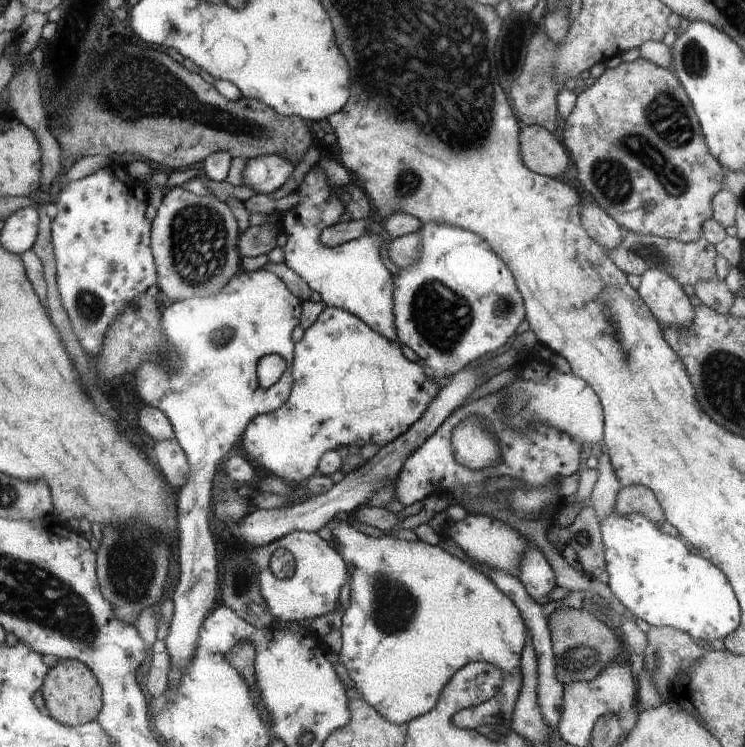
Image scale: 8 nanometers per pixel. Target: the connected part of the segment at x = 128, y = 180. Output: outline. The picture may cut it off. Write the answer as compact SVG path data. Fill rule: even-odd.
M109 162L96 173L68 182L58 194L58 214L51 220L51 238L55 256L56 290L60 306L66 310L68 322L89 357L102 352L102 342L110 324L130 306L139 294L157 284L151 251L151 220L146 218L147 188L128 173L126 164Z

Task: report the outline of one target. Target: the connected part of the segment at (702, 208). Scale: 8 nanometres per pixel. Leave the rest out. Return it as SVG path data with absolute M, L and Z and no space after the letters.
M642 57L631 63L622 62L615 68L607 68L592 86L577 94L576 104L572 112L570 112L570 116L561 121L561 128L564 131L561 142L566 147L568 156L573 156L582 186L592 196L596 206L602 208L621 229L641 235L654 235L665 239L674 239L683 243L691 243L702 237L702 224L706 220L713 218L712 199L717 192L726 189L728 184L726 184L722 166L718 164L718 160L710 154L710 150L706 146L702 127L694 107L682 86L682 81L676 78L673 71L662 68L658 64L654 64L654 62Z

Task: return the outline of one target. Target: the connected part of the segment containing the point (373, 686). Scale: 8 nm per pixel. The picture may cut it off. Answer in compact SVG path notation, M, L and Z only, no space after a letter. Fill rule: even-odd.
M334 518L326 524L332 531L330 543L351 570L351 605L342 617L342 648L339 662L348 670L361 699L392 724L408 724L428 714L438 702L441 690L457 670L470 663L494 664L502 672L502 686L489 701L454 713L453 725L475 729L482 724L509 731L515 702L522 688L521 654L526 646L526 625L514 602L492 581L482 576L446 545L433 546L423 541L405 541L384 535L371 537L351 523Z

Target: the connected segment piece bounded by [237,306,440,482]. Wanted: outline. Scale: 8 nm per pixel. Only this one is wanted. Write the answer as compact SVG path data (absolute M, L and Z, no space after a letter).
M331 306L323 308L314 324L304 331L303 338L295 344L292 376L293 386L290 396L288 396L288 400L286 400L286 404L284 404L282 408L270 412L270 414L255 416L246 427L244 435L241 437L237 447L237 451L244 454L249 461L255 464L261 471L273 474L280 478L280 480L288 480L288 482L302 482L303 480L312 478L312 476L318 472L318 462L320 462L320 458L322 458L324 452L337 452L340 447L345 446L348 448L351 444L355 444L360 448L363 448L365 444L374 444L382 448L390 444L390 442L394 442L396 438L402 436L409 428L412 428L413 424L416 424L418 420L422 418L422 415L426 412L426 408L428 408L428 404L430 404L430 402L436 398L436 394L440 392L436 380L431 380L426 369L421 368L417 363L407 359L404 354L402 354L401 346L392 344L392 342L386 340L382 334L374 332L373 328L370 328L370 326L355 314L350 314L347 310Z

